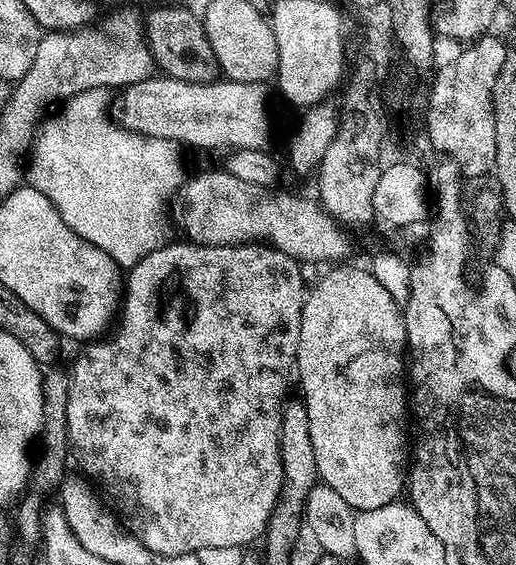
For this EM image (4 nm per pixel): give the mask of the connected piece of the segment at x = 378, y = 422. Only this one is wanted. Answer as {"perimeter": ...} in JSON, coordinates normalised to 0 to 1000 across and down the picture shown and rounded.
{"perimeter":[[[669,469],[643,471],[636,487],[626,487],[610,501],[610,510],[593,517],[583,554],[583,589],[572,639],[576,644],[576,671],[579,664],[579,685],[591,724],[599,731],[599,781],[607,781],[607,809],[614,809],[616,846],[638,858],[659,880],[690,906],[736,901],[736,897],[767,888],[773,876],[785,869],[785,827],[781,818],[793,812],[793,784],[789,791],[789,742],[793,749],[793,692],[785,683],[785,623],[789,621],[789,584],[781,566],[781,543],[754,526],[754,517],[731,499],[731,490],[719,487],[717,478],[696,473],[665,473]]]}

